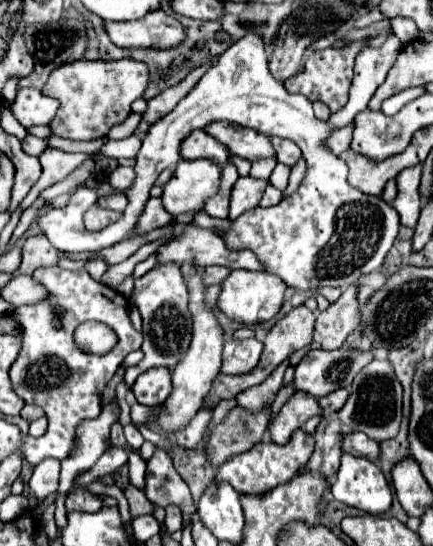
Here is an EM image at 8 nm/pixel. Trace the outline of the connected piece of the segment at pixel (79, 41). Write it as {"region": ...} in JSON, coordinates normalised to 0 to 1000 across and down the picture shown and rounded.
{"region":[[[141,33],[136,40],[118,40],[118,44],[72,44],[72,48],[58,51],[53,70],[58,70],[67,99],[81,110],[81,128],[76,128],[76,136],[58,139],[39,154],[44,161],[76,158],[76,161],[95,165],[104,158],[104,150],[113,143],[113,132],[122,125],[192,106],[196,88],[201,88],[201,59],[196,59],[196,40],[187,33]]]}

